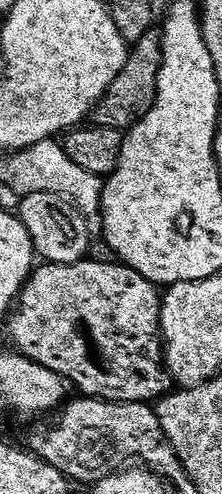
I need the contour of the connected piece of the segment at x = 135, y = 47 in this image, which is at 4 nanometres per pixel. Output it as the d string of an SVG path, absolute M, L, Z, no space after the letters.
M150 32L143 36L143 40L132 43L129 58L123 64L123 72L115 76L111 88L97 101L91 115L92 125L99 128L115 128L122 132L132 130L135 124L151 112L151 108L157 99L157 85L159 84L159 72L163 60L163 48L161 47L161 35Z

